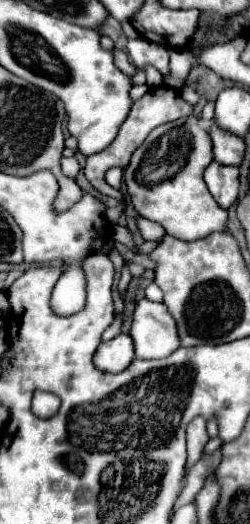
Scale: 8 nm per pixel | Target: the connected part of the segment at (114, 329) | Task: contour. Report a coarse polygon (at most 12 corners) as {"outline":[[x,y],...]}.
{"outline":[[116,313],[112,325],[104,331],[102,341],[122,333],[122,313]]}

